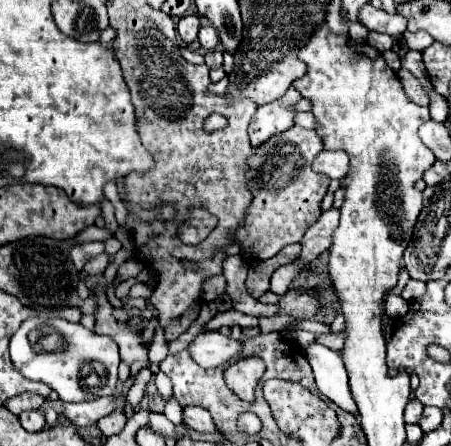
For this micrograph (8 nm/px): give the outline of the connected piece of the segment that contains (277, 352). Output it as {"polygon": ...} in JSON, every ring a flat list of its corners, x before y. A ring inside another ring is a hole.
{"polygon":[[268,333,268,335,256,335,252,339,246,339,244,349,240,351,242,357,260,357,266,363,264,377,260,379,258,391,262,389,264,381,268,379,286,379,286,381,296,381,304,385,308,391,318,395,318,389,314,385,314,375,304,359,304,353,294,341,278,337,278,333]]}

